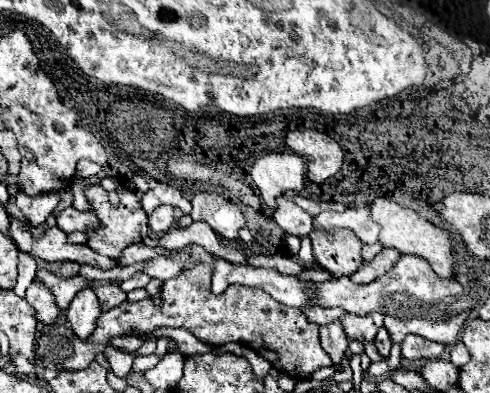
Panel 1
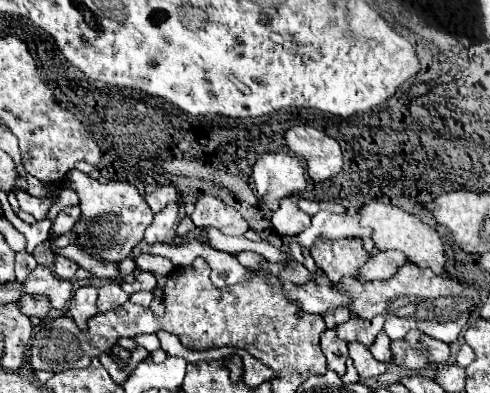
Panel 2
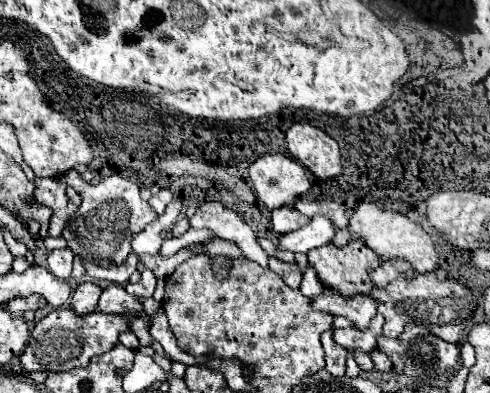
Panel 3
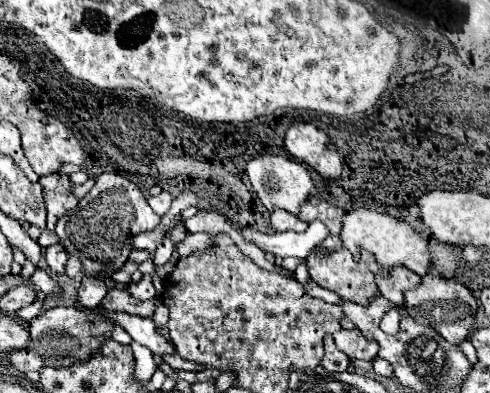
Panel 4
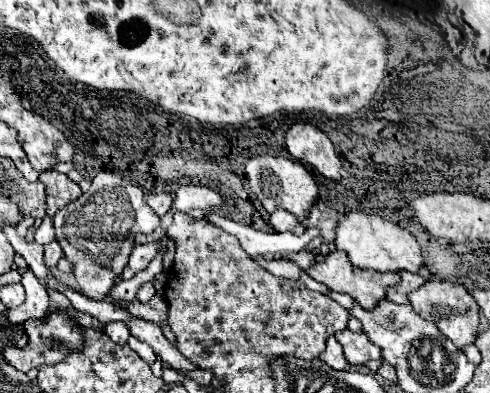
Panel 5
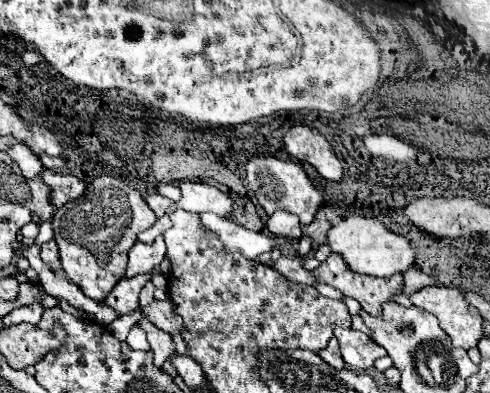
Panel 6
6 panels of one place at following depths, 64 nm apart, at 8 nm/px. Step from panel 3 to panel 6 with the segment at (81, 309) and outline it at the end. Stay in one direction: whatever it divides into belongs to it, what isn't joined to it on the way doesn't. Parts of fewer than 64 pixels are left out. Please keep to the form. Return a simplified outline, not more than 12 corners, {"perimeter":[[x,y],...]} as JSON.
{"perimeter":[[98,176],[52,216],[70,282],[102,302],[156,222],[138,190]]}

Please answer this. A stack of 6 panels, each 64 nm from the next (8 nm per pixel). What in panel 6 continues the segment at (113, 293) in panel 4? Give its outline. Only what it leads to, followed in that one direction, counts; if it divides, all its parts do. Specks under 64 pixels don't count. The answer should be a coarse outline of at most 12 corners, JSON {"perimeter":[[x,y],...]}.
{"perimeter":[[154,300],[142,312],[160,330],[182,336],[172,302]]}

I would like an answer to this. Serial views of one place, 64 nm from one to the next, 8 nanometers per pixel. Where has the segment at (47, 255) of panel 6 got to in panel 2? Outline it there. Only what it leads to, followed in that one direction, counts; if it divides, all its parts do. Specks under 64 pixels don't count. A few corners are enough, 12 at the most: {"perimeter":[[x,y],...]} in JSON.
{"perimeter":[[54,256],[56,276],[72,280],[78,264],[64,256]]}

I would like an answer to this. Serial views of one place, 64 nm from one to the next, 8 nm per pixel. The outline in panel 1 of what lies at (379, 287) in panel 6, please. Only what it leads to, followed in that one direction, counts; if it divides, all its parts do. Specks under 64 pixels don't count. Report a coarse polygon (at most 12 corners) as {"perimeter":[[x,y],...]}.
{"perimeter":[[312,230],[316,264],[332,278],[364,262],[348,230]]}

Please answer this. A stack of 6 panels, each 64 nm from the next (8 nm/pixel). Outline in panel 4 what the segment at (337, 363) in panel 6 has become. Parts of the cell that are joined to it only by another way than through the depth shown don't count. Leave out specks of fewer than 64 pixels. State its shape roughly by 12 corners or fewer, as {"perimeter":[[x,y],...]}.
{"perimeter":[[332,334],[324,336],[322,366],[328,372],[348,370],[350,358],[336,348]]}

